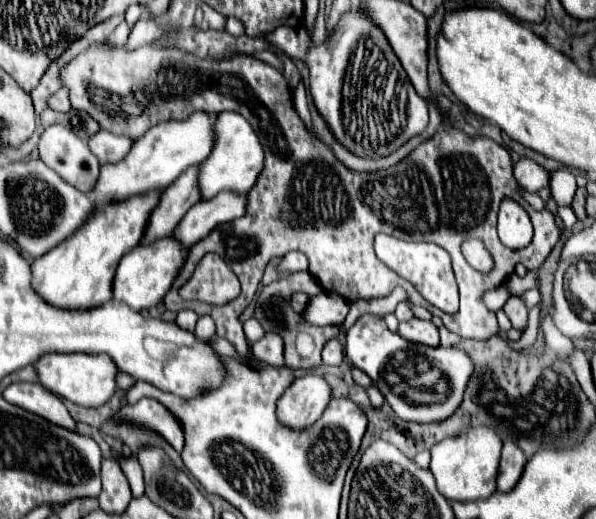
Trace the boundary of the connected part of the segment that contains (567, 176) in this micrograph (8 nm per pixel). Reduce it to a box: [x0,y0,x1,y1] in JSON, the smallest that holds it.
[550,168,577,206]

